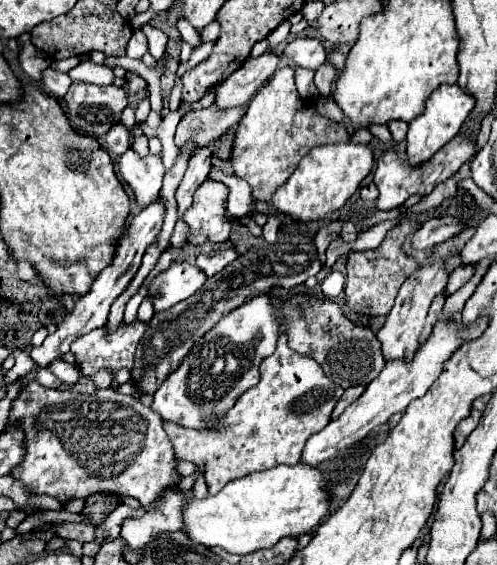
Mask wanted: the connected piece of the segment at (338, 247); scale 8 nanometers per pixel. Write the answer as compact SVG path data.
M338 238L338 240L334 240L330 246L328 246L326 250L326 264L325 266L318 272L316 278L321 282L326 276L332 271L334 262L340 258L340 256L346 256L348 254L348 242L344 242L342 238Z

